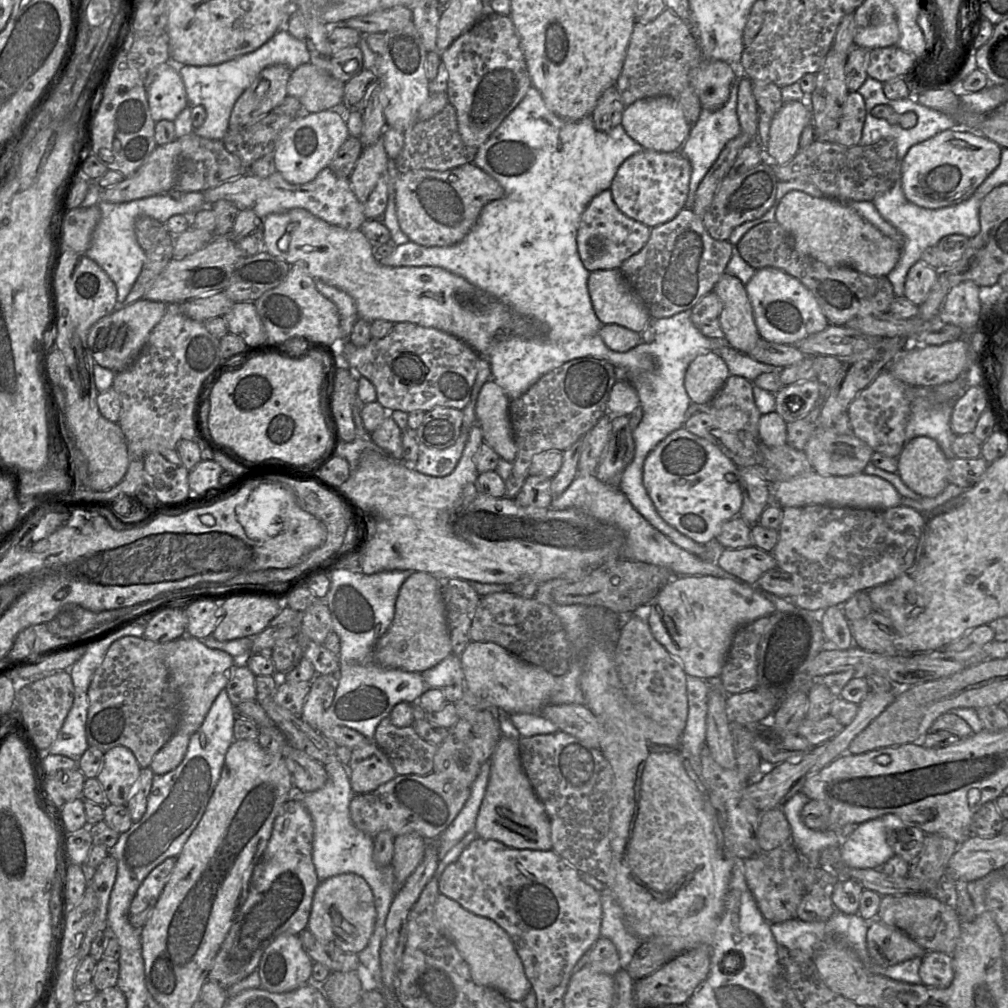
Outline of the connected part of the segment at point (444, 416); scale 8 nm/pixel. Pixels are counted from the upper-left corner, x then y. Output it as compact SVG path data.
M436 406L425 412L425 417L416 430L416 438L431 448L451 447L460 436L463 418L463 410Z

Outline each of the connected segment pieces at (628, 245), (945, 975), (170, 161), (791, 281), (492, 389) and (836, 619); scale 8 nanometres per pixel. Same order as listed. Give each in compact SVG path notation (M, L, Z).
M610 189L596 195L584 210L577 233L577 249L584 267L596 270L620 269L628 258L648 242L651 228L623 214L615 204Z
M926 951L919 968L921 983L929 987L947 988L955 975L953 957L941 951Z
M178 139L157 145L145 163L119 183L100 190L100 201L124 203L170 192L177 180Z
M765 267L756 270L754 276L745 284L745 289L758 332L767 341L794 345L830 324L810 290L797 278L780 269Z
M490 378L479 393L475 413L484 441L501 458L513 463L517 446L510 422L510 401L505 390Z
M829 606L820 613L822 631L835 649L846 650L854 645L849 621L840 606Z

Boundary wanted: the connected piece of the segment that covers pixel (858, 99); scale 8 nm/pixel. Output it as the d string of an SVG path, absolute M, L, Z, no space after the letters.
M849 92L837 126L825 135L818 135L817 141L833 142L844 146L857 146L862 137L866 107L863 96Z

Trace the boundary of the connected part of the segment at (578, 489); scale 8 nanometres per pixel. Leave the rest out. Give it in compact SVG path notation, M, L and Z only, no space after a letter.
M577 474L568 488L552 499L551 507L556 510L577 508L601 522L618 528L624 536L621 552L623 559L663 566L676 576L713 576L741 581L722 569L716 562L702 560L675 545L633 507L617 485L604 484L594 475Z

